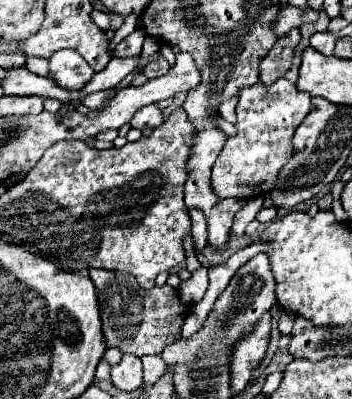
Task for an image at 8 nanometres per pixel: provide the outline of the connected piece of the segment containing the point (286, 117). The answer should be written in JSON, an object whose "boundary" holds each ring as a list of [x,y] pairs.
{"boundary":[[[278,79],[270,87],[266,87],[258,81],[256,85],[242,89],[238,105],[236,105],[236,113],[238,113],[236,129],[238,129],[238,133],[234,137],[228,137],[228,141],[226,141],[224,149],[220,151],[220,155],[214,163],[214,169],[212,169],[214,193],[218,197],[244,197],[244,199],[262,197],[264,193],[268,193],[270,187],[274,185],[280,169],[294,155],[292,137],[294,137],[294,131],[298,129],[298,125],[302,123],[302,119],[306,117],[308,111],[310,111],[310,95],[298,91],[296,85],[290,83],[288,79]]]}

